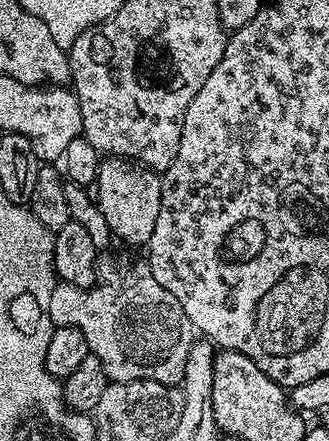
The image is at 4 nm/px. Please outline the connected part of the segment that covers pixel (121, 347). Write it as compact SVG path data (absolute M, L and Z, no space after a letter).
M146 258L115 259L112 263L105 264L104 267L102 264L95 284L92 287L78 287L77 285L69 285L62 281L56 282L53 293L49 297L49 317L55 327L76 327L81 329L81 333L87 342L88 352L98 357L101 361L108 380L123 383L125 380L152 379L158 383L166 383L168 385L182 384L183 374L185 373L185 361L189 357L189 349L193 342L193 328L189 317L185 313L185 309L181 305L181 301L177 301L177 297L173 297L173 293L169 293L169 289L165 289L165 285L161 285L161 281L157 281L157 277L153 277L151 264Z

